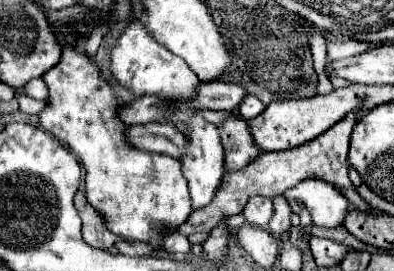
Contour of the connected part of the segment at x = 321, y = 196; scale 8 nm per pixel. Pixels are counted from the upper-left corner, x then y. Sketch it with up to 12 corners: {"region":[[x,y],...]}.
{"region":[[305,180],[287,198],[303,200],[313,224],[343,226],[349,200],[323,180]]}

